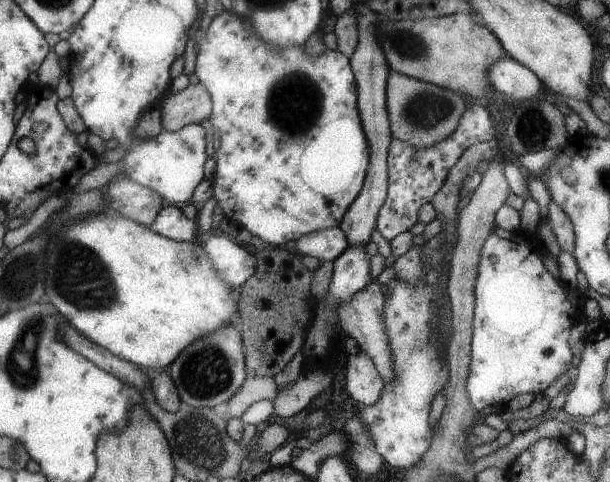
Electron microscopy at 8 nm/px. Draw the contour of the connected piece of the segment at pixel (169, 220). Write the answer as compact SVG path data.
M164 204L148 226L153 232L176 241L197 239L193 219L187 218L175 204Z

